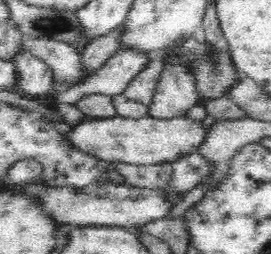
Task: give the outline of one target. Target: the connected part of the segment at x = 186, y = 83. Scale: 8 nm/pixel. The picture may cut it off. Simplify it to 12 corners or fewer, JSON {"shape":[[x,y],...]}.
{"shape":[[169,62],[147,114],[168,119],[201,104],[184,64]]}

